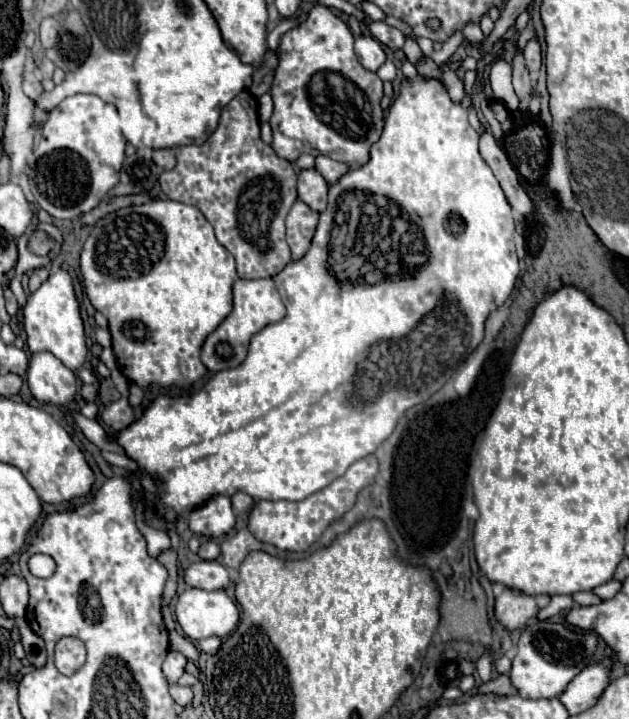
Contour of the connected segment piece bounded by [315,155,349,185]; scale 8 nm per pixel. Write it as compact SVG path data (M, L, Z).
M319 155L317 161L315 161L315 169L323 175L323 179L333 185L335 181L339 181L339 177L343 177L347 171L349 171L349 165L345 163L339 163L339 161L333 161L325 155Z

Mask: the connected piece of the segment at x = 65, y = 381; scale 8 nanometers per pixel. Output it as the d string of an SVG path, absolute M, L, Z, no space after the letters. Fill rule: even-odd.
M35 353L29 359L27 383L39 403L65 405L75 399L77 377L51 353Z

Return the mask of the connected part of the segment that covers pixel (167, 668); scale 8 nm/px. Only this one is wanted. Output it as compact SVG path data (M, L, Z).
M169 651L167 659L163 663L163 673L165 673L165 679L169 681L169 685L175 685L179 681L179 677L185 671L185 665L187 665L187 657L183 653Z

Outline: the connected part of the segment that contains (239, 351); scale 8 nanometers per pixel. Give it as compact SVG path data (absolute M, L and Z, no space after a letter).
M237 279L233 285L233 311L225 317L225 321L205 339L201 349L201 361L213 373L237 367L247 357L247 347L251 335L259 333L265 325L281 321L285 317L285 305L275 289L273 279Z

